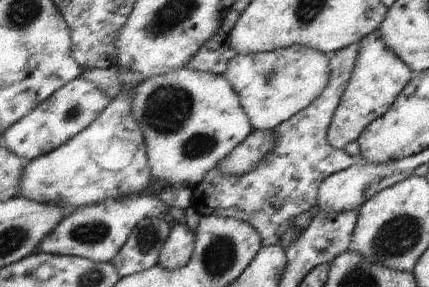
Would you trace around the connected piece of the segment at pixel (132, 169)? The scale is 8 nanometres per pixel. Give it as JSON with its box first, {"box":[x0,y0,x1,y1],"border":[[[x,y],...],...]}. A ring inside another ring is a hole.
{"box":[19,66,151,209],"border":[[[118,66],[117,69],[123,81],[123,91],[117,99],[113,99],[89,127],[79,131],[67,143],[25,165],[19,179],[19,196],[23,199],[75,209],[101,203],[105,199],[137,196],[138,192],[151,187],[145,141],[131,115],[131,89],[142,83],[144,78],[139,73],[125,71]]]}

